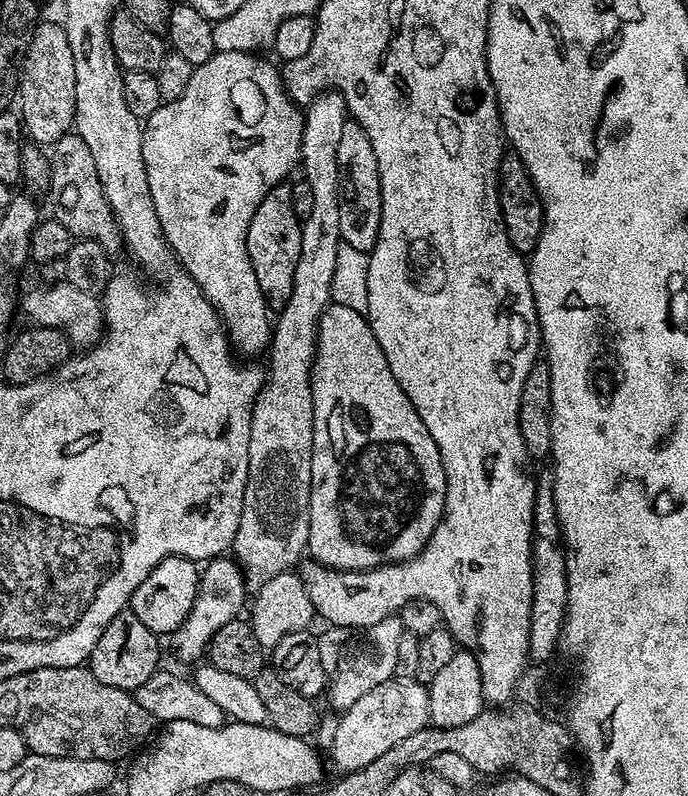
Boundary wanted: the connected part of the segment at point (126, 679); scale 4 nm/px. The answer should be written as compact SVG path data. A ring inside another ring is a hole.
M130 610L118 613L102 630L102 638L94 646L91 656L86 661L86 667L106 686L114 686L123 692L135 693L161 667L160 664L161 637L145 626Z

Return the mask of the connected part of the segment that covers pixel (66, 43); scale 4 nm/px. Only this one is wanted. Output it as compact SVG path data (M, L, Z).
M63 23L37 24L34 38L30 38L30 50L26 50L24 66L20 69L18 111L27 139L33 145L54 145L58 138L73 131L76 122L74 53L70 51L70 38L66 38Z

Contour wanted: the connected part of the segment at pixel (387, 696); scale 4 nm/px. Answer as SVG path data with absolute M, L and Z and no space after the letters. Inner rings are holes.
M416 678L387 680L339 713L340 721L332 736L332 760L341 773L365 768L374 758L410 738L410 734L418 734L418 730L429 727L430 698L427 687L419 682Z

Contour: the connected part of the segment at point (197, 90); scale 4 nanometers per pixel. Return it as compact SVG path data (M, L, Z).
M215 52L206 62L195 65L192 70L190 82L186 90L177 101L161 103L154 114L150 114L143 125L144 141L142 142L142 158L146 162L146 178L150 182L150 198L154 198L154 210L158 214L158 222L164 231L164 237L172 252L180 259L180 264L188 271L190 278L202 290L202 294L216 307L224 323L224 330L228 334L229 345L241 357L256 358L260 351L269 347L272 339L273 321L268 320L268 307L270 301L264 295L262 286L258 286L258 274L254 274L254 266L250 262L250 254L246 246L246 234L250 230L250 218L254 218L254 210L262 203L262 198L274 190L274 186L285 183L292 171L297 171L302 150L302 130L304 129L304 112L301 105L291 100L287 90L284 89L284 78L279 67L275 68L265 57L250 52Z

